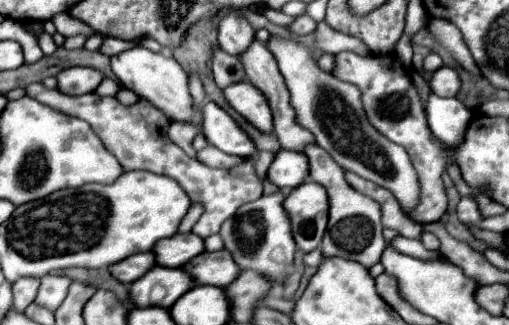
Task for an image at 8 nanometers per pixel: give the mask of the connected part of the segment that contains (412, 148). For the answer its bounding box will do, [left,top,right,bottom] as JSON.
[332,52,448,224]

